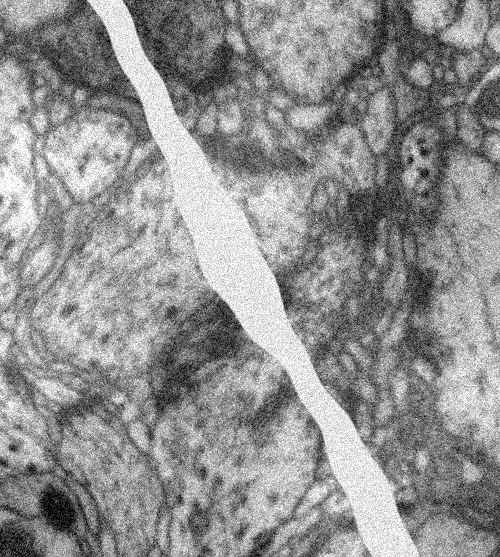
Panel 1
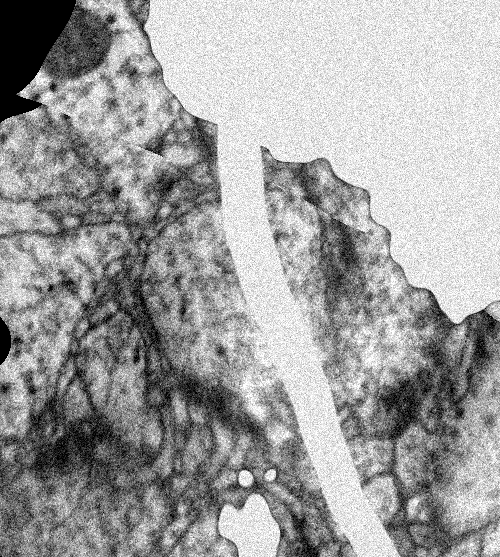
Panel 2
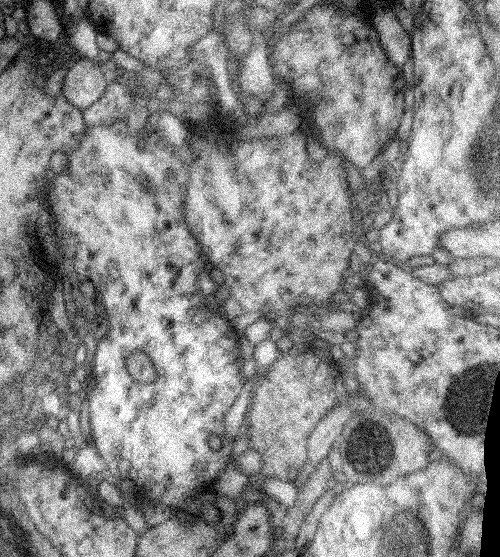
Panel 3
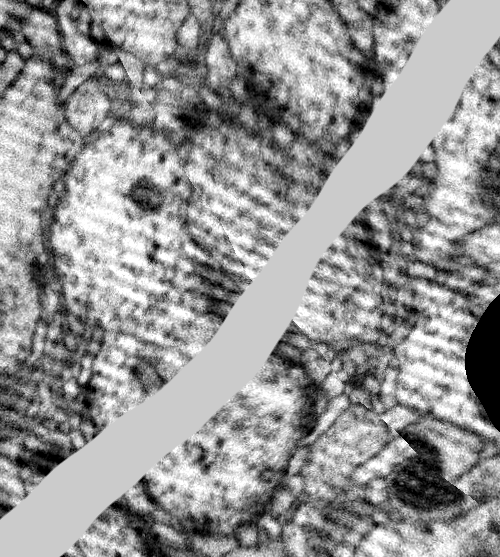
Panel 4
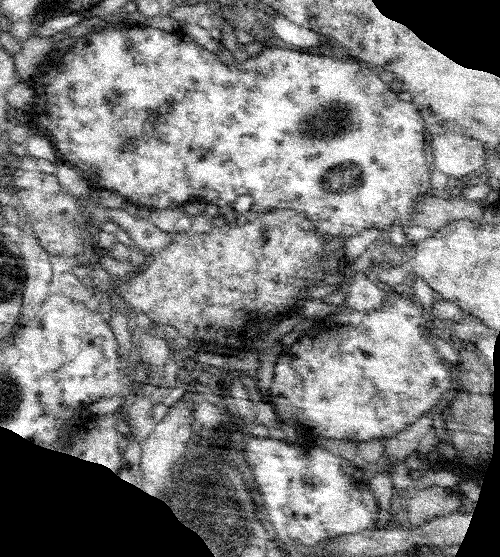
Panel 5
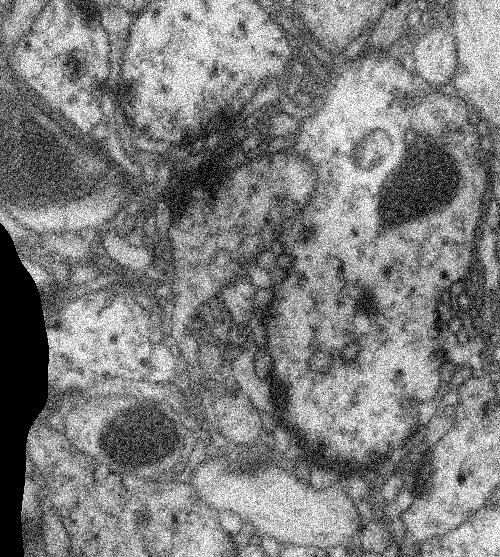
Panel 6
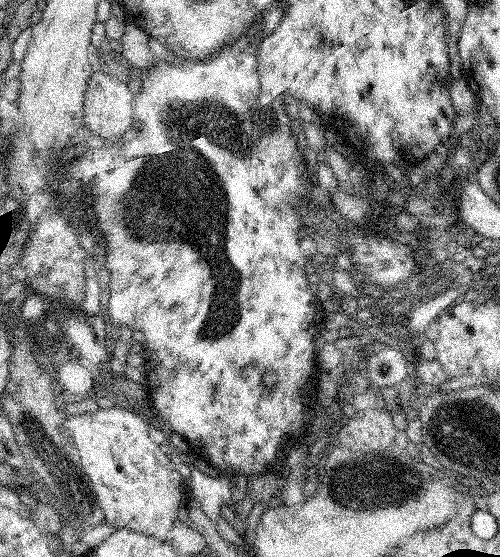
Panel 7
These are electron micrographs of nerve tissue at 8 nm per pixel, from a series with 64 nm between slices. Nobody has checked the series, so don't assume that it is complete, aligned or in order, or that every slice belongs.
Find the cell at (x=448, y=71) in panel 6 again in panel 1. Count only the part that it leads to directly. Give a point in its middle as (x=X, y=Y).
(x=377, y=130)

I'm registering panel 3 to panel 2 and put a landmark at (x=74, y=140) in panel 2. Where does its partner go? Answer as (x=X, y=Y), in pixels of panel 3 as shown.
(x=479, y=319)

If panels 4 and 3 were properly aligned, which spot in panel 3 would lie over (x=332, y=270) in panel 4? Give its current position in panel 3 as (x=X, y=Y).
(x=305, y=249)

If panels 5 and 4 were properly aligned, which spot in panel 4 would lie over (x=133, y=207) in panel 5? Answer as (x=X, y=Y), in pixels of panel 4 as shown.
(x=320, y=397)

